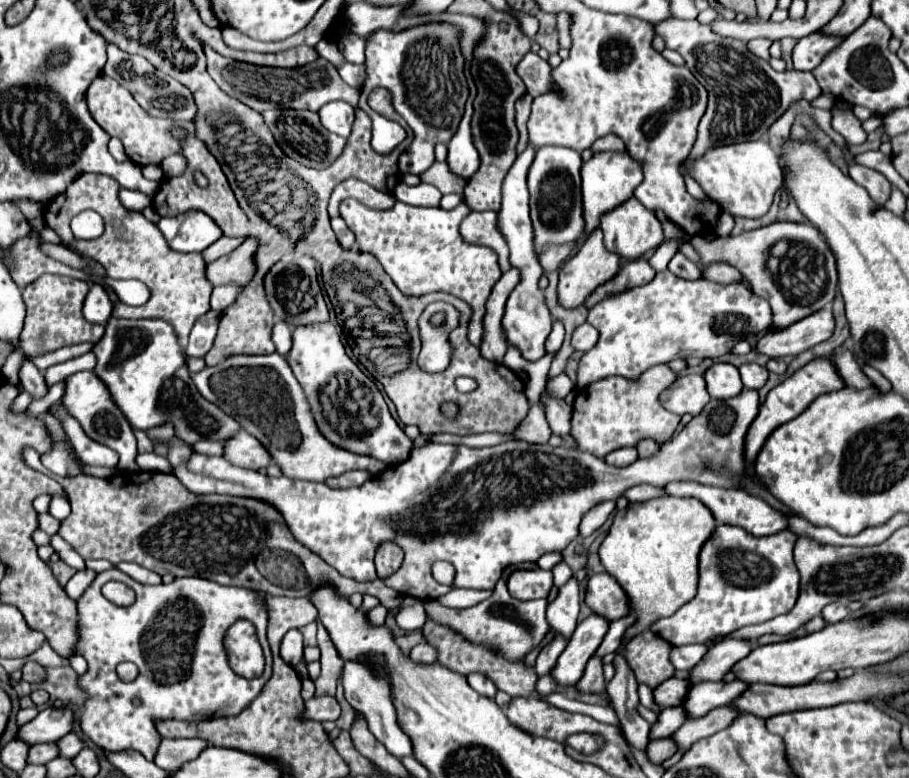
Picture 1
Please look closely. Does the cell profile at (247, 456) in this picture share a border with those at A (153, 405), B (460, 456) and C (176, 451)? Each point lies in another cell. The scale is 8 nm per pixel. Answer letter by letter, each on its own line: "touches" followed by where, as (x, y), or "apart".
A: touches (230, 436)
B: touches (238, 465)
C: apart

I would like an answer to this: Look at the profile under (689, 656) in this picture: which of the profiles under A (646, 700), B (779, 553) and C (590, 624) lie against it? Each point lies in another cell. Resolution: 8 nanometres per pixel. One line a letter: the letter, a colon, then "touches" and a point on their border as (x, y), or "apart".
A: apart
B: touches (690, 643)
C: apart

